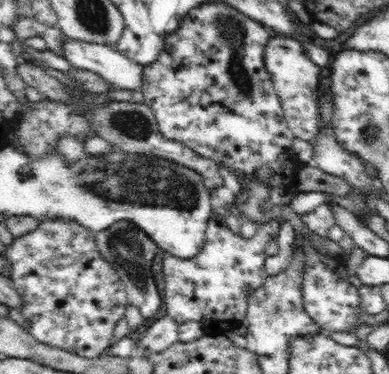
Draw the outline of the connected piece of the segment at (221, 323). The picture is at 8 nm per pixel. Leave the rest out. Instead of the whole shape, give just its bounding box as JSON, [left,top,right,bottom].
[162,213,280,336]

